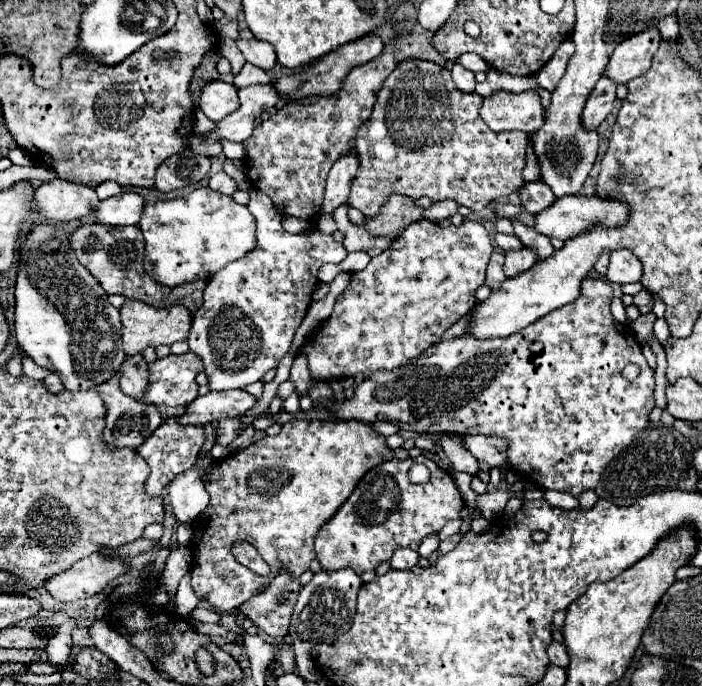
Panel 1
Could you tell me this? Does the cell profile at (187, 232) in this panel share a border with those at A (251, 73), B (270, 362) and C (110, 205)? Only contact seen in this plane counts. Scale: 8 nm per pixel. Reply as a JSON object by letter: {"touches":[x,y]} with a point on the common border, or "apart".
{"A":"apart","B":{"touches":[247,252]},"C":{"touches":[141,214]}}

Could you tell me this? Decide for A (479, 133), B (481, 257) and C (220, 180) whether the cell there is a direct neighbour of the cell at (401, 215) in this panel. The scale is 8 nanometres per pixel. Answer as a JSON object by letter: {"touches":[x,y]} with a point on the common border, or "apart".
{"A":{"touches":[386,203]},"B":{"touches":[405,226]},"C":"apart"}

